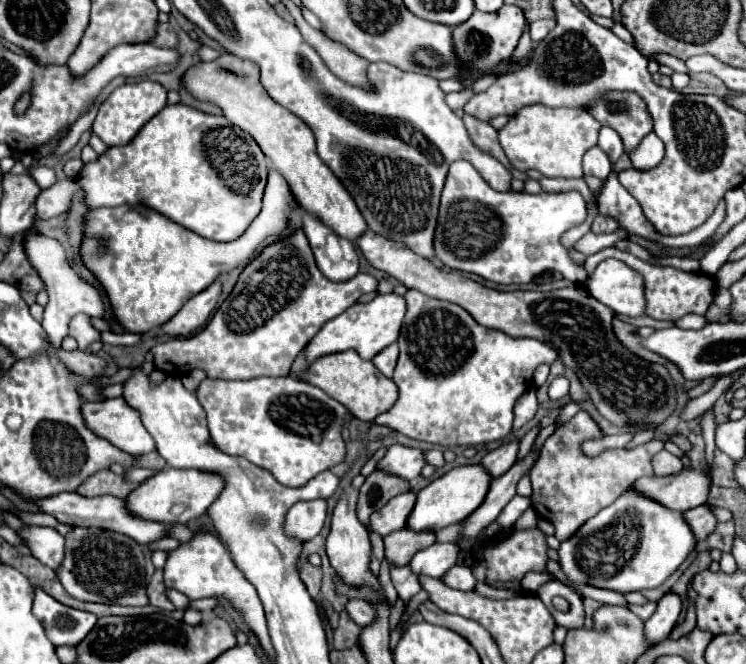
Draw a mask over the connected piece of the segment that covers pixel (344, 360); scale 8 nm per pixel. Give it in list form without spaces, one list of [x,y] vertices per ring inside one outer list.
[[[355,349],[319,357],[319,361],[313,361],[309,365],[305,381],[323,389],[329,397],[343,403],[351,411],[351,415],[363,421],[373,421],[379,413],[387,411],[397,401],[397,385],[391,379],[387,379],[371,361],[361,359]]]

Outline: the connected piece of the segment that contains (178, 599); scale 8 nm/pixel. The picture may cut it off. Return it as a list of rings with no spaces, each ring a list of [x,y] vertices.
[[[167,589],[167,597],[169,597],[169,601],[177,607],[177,609],[187,609],[187,605],[189,605],[189,599],[183,595],[183,593],[179,593],[179,591],[175,591],[175,589]]]

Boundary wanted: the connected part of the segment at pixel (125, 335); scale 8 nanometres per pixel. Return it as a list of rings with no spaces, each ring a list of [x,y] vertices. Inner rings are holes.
[[[100,332],[103,343],[130,346],[140,340],[141,335],[131,332]]]

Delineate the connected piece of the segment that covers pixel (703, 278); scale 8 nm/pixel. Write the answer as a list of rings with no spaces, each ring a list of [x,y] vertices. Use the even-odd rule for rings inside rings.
[[[605,247],[601,249],[599,253],[595,255],[589,255],[585,259],[585,269],[587,269],[587,276],[591,275],[591,271],[603,261],[603,259],[619,259],[623,263],[627,263],[629,267],[633,267],[635,271],[639,271],[645,279],[645,298],[647,301],[647,309],[645,315],[662,321],[677,321],[681,319],[683,315],[687,313],[699,313],[705,315],[711,301],[713,301],[713,281],[705,275],[705,273],[685,273],[685,271],[679,271],[675,267],[663,267],[663,265],[651,265],[651,263],[645,263],[641,259],[637,259],[635,255],[631,253],[625,253],[625,251],[619,251],[617,247]]]

